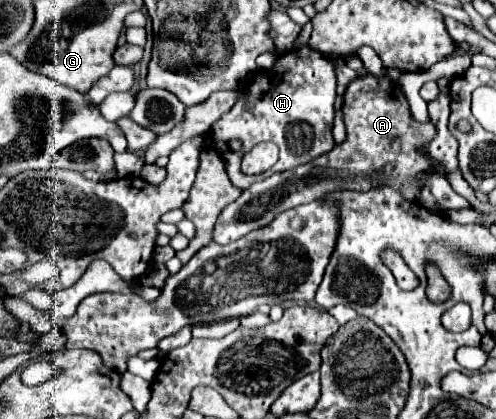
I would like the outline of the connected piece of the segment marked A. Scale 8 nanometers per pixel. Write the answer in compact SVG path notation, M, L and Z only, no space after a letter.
M373 75L351 81L351 85L345 91L343 115L345 115L345 127L347 127L345 141L335 145L329 153L325 153L305 165L299 165L297 169L291 169L285 173L273 173L271 177L267 177L259 183L253 183L249 189L245 189L237 201L233 201L231 205L227 205L223 209L219 223L213 231L215 243L225 245L225 243L237 241L243 235L269 225L273 221L273 217L277 217L277 213L283 213L285 209L291 209L291 207L297 207L303 203L311 203L311 201L323 199L329 193L337 193L337 191L345 191L345 189L347 191L369 191L377 185L393 185L409 201L419 201L423 183L425 183L425 179L429 181L429 165L435 163L425 147L433 141L437 127L433 123L419 123L413 119L409 101L407 101L401 85L391 81L389 77L373 77Z

